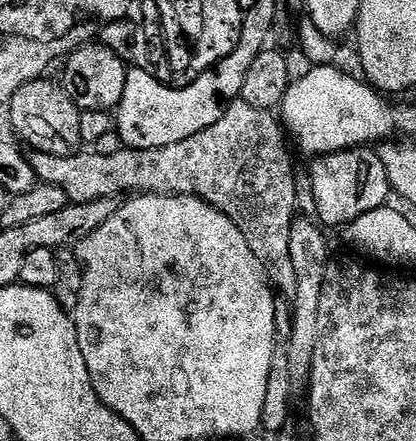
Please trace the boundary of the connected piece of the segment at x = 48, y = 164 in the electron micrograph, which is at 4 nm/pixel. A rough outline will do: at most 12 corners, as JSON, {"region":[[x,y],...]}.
{"region":[[235,101],[160,149],[29,156],[71,203],[195,195],[293,284],[296,164]]}

